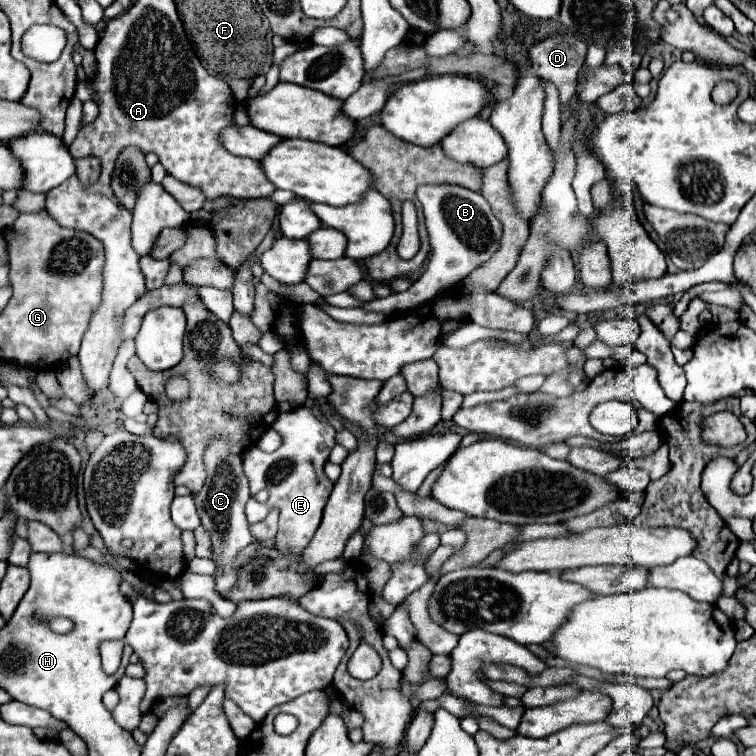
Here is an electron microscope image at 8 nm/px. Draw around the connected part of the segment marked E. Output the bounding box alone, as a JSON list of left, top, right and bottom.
[244,406,336,554]

